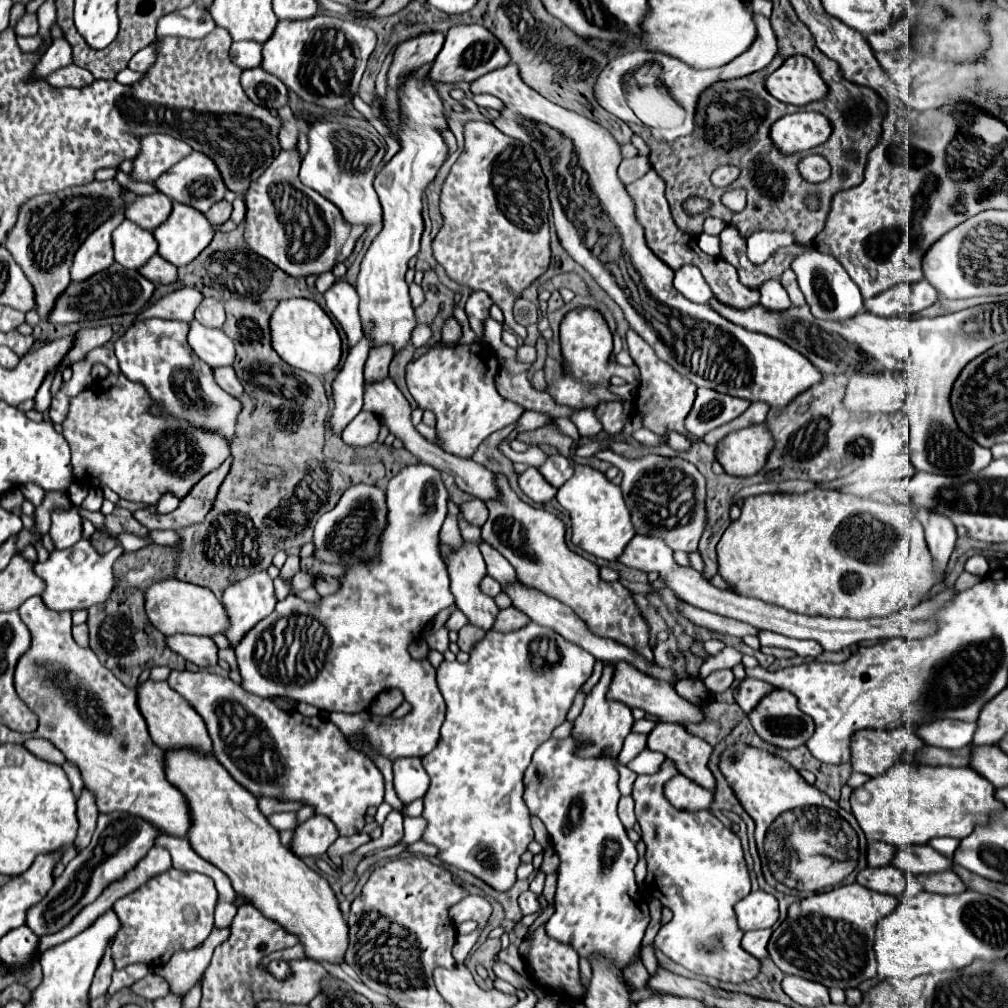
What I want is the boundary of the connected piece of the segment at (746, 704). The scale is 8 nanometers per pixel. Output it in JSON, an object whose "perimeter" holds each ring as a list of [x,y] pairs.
{"perimeter":[[[745,678],[735,692],[735,700],[749,714],[759,704],[759,700],[767,696],[771,690],[773,686],[769,686],[767,682],[761,682],[757,678]]]}

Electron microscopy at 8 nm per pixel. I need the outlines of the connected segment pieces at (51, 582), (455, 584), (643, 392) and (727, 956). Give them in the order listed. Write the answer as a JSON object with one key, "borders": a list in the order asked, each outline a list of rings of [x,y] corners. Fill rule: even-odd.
{"borders":[[[[81,538],[75,546],[65,548],[63,552],[51,552],[45,562],[35,564],[35,574],[41,576],[47,584],[45,592],[41,594],[43,602],[53,610],[81,610],[93,604],[101,604],[111,596],[111,588],[117,584],[117,576],[113,572],[113,562],[123,552],[121,546],[115,546],[107,554],[99,554],[89,540]]],[[[465,542],[459,550],[453,550],[451,556],[447,558],[447,570],[449,570],[449,578],[451,578],[451,592],[455,596],[459,610],[465,612],[465,616],[469,618],[469,624],[475,624],[475,626],[483,628],[485,632],[489,632],[495,624],[495,616],[499,614],[499,608],[491,596],[485,596],[479,590],[479,582],[487,572],[485,572],[485,562],[483,562],[483,556],[481,556],[477,544]]],[[[633,330],[627,332],[625,340],[627,340],[627,346],[629,346],[631,358],[635,360],[635,364],[641,370],[641,384],[639,384],[639,390],[637,390],[635,408],[637,408],[639,414],[643,414],[645,428],[653,430],[655,434],[667,434],[667,430],[675,430],[679,434],[685,432],[683,420],[693,406],[697,386],[691,384],[691,380],[687,380],[683,374],[675,372],[661,358],[657,358],[655,350],[647,342],[643,342]]],[[[665,758],[659,772],[655,774],[641,774],[633,784],[633,800],[635,800],[635,814],[641,826],[641,840],[647,846],[647,890],[667,908],[673,912],[673,920],[663,924],[655,936],[655,948],[669,956],[673,962],[685,966],[687,970],[703,976],[713,976],[723,982],[747,982],[759,972],[759,960],[741,948],[743,930],[737,926],[735,916],[735,902],[745,898],[751,892],[751,880],[743,858],[743,848],[739,838],[727,830],[721,820],[707,820],[707,812],[681,812],[677,810],[667,798],[663,796],[663,784],[677,776],[679,770]]]]}

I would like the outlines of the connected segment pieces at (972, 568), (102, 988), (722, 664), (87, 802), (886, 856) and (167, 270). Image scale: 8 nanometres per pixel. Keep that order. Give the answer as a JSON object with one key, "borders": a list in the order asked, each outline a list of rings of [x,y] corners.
{"borders":[[[[977,554],[977,556],[971,556],[965,564],[965,570],[971,572],[971,574],[977,574],[977,576],[985,576],[989,572],[989,562],[985,560],[985,556]]],[[[107,948],[97,972],[95,972],[95,978],[93,978],[93,984],[91,984],[91,990],[89,990],[89,1000],[93,998],[99,998],[107,992],[107,988],[111,986],[111,974],[113,974],[113,960],[111,960],[111,952]]],[[[725,648],[723,652],[719,652],[719,654],[715,654],[715,656],[711,656],[701,668],[699,668],[699,680],[703,680],[703,678],[707,678],[707,670],[709,672],[713,672],[713,670],[719,670],[719,668],[733,668],[735,664],[739,664],[741,662],[741,652],[739,650],[735,650],[735,648]]],[[[85,788],[81,790],[81,796],[77,800],[77,818],[79,818],[79,836],[75,840],[75,846],[83,850],[91,842],[91,836],[95,832],[97,818],[99,818],[95,796],[91,796],[91,792],[87,792]]],[[[873,842],[873,844],[869,844],[869,850],[867,850],[867,862],[869,862],[871,868],[887,866],[895,858],[895,852],[897,852],[897,848],[891,846],[891,844]]],[[[153,256],[141,270],[143,276],[147,276],[147,280],[151,280],[155,286],[159,284],[175,284],[177,282],[177,268],[173,264],[169,264],[167,260],[163,260],[161,256]]]]}

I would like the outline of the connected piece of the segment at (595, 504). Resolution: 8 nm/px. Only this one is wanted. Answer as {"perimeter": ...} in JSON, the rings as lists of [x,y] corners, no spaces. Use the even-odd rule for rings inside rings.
{"perimeter":[[[573,460],[571,464],[575,464],[575,476],[567,480],[563,488],[557,490],[555,498],[565,510],[569,510],[573,524],[573,542],[593,556],[615,560],[615,556],[621,556],[627,542],[635,536],[635,530],[631,526],[631,516],[623,502],[621,490],[611,480],[607,480],[603,472],[587,464],[577,464]]]}

